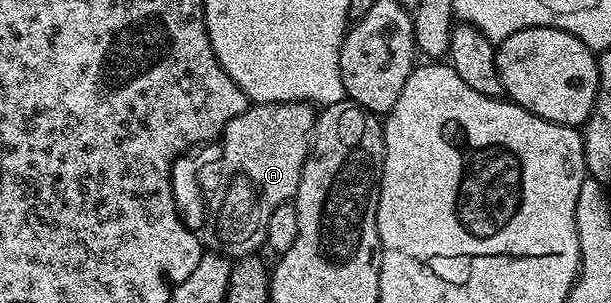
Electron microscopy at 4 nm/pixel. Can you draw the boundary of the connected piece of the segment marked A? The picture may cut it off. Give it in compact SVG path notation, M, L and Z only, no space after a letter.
M256 103L225 125L221 136L223 163L235 167L236 179L226 184L218 204L219 243L223 246L219 247L223 255L235 261L246 259L266 244L273 209L292 202L299 188L303 166L311 152L316 118L316 108L309 103Z

